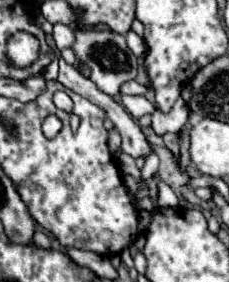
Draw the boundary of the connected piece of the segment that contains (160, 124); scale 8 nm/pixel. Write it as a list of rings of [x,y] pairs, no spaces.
[[[178,97],[178,101],[174,103],[174,107],[168,113],[162,113],[160,109],[156,109],[152,113],[152,129],[156,135],[164,135],[164,133],[178,133],[182,129],[182,125],[188,119],[188,105],[184,103],[182,97]]]

